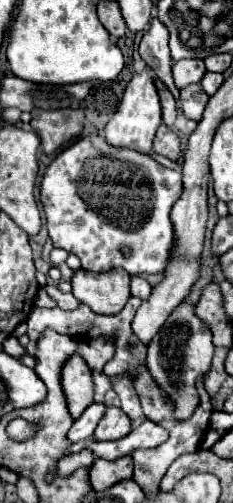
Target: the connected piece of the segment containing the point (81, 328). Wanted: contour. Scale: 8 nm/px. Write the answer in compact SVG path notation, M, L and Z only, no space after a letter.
M130 296L128 304L124 306L124 310L120 314L114 314L114 316L102 316L102 314L96 314L92 312L90 308L86 308L84 304L80 304L76 310L60 310L60 308L34 308L30 314L28 314L28 338L30 340L36 340L38 334L44 330L44 328L52 328L56 332L62 332L62 334L70 334L70 336L86 336L86 334L114 334L116 336L116 354L114 358L104 366L104 372L108 376L116 376L116 374L126 374L128 368L128 362L130 362L130 322L140 306L140 298L134 298Z

